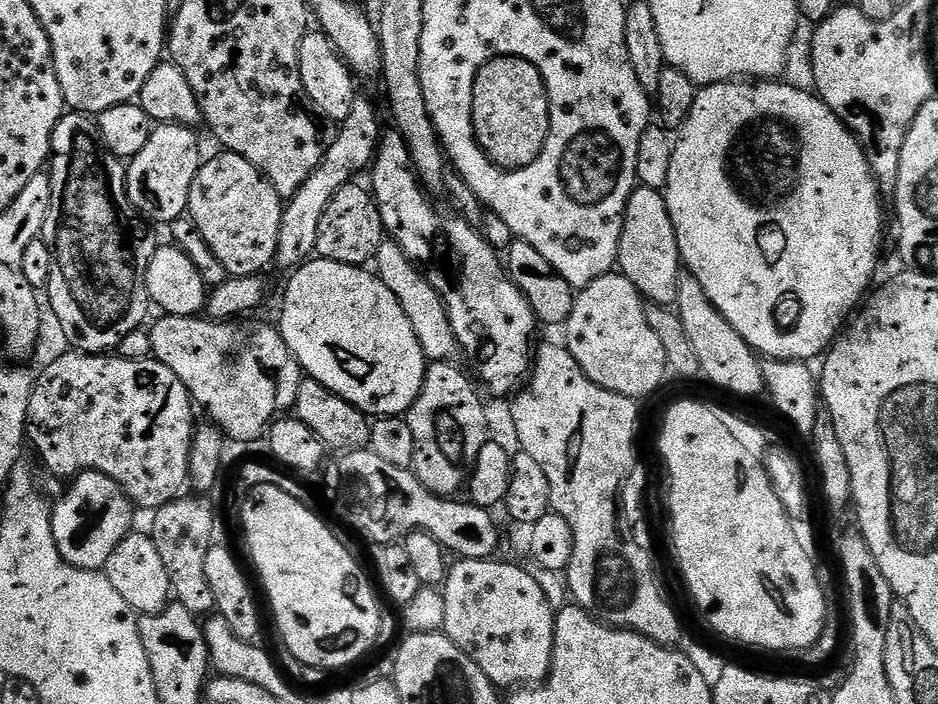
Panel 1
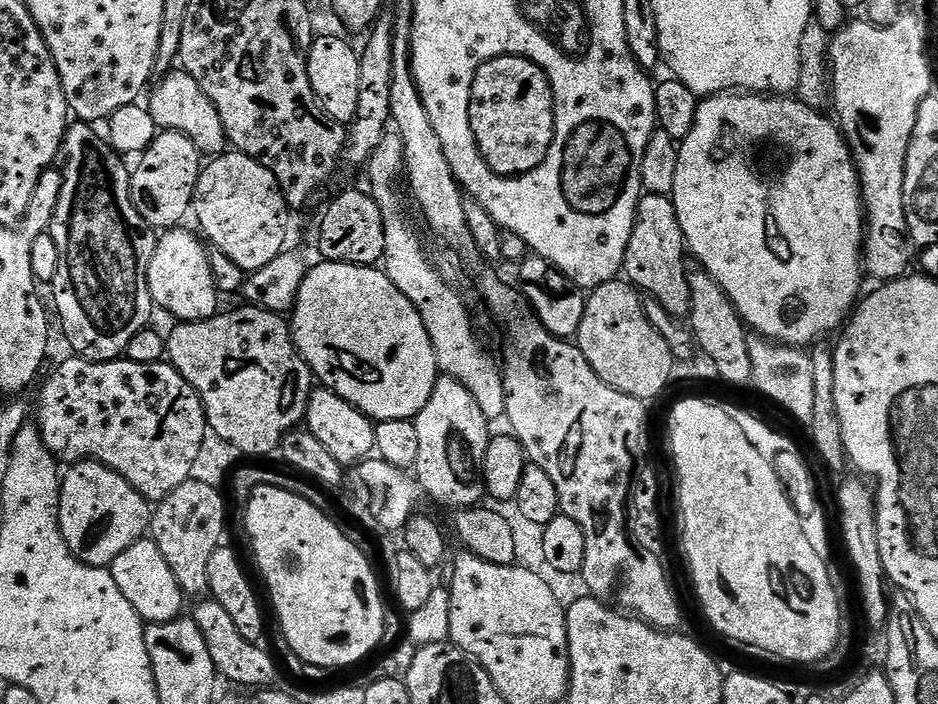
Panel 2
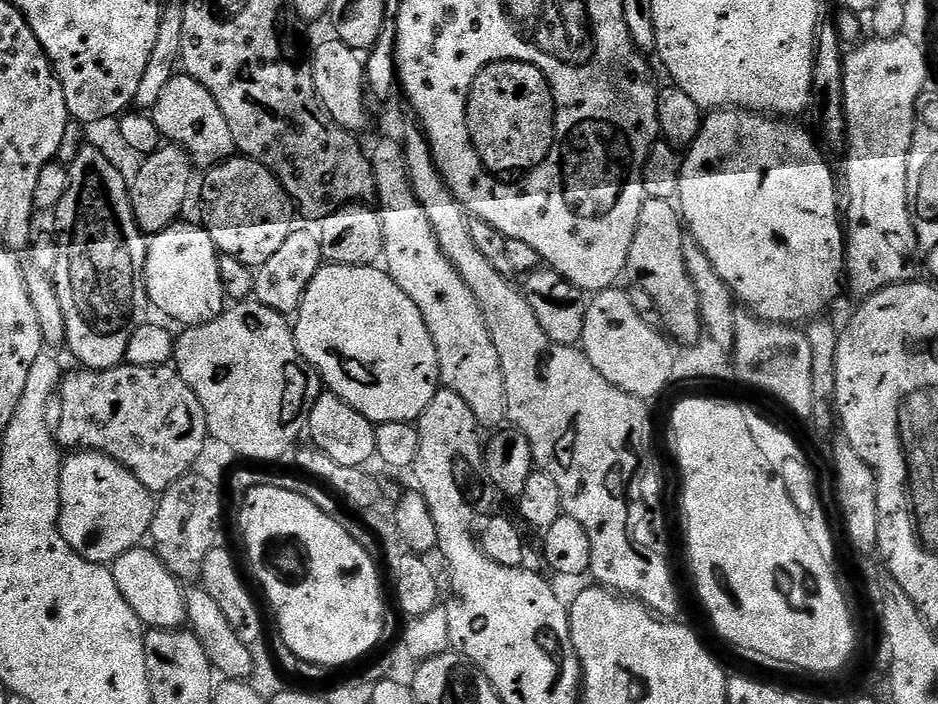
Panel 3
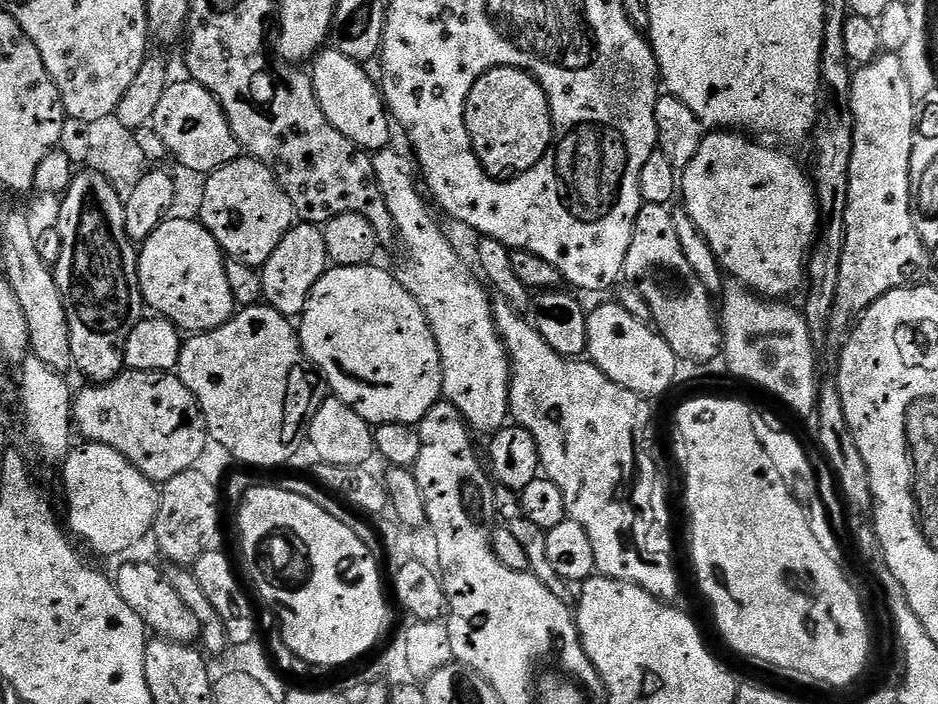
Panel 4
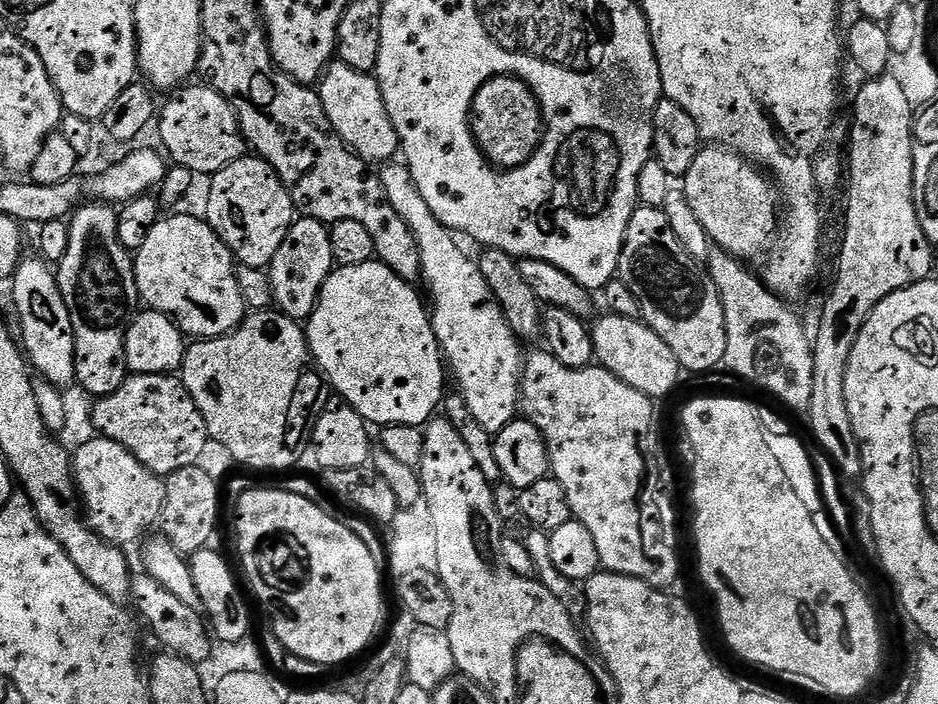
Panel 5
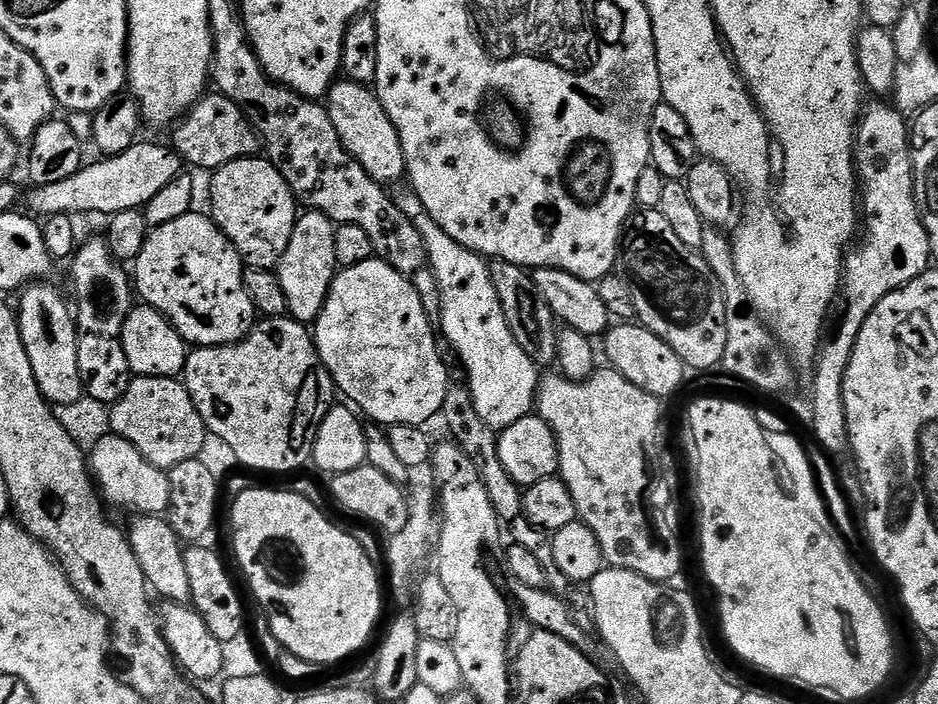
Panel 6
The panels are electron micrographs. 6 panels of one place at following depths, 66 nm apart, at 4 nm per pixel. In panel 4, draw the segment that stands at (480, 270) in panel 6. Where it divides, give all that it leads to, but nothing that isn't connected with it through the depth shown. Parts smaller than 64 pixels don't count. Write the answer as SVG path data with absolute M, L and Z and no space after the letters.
M396 146L381 148L372 156L374 174L378 178L382 198L386 198L386 207L394 217L399 243L402 248L404 244L408 251L408 257L398 271L398 279L426 314L426 322L436 339L440 369L444 372L443 399L464 415L473 433L495 434L510 420L512 361L496 329L492 313L494 300L477 273L472 273L464 265L447 234L436 225L428 209L429 201L420 197L421 185L418 180L416 185L412 177L413 161L409 157L408 160Z

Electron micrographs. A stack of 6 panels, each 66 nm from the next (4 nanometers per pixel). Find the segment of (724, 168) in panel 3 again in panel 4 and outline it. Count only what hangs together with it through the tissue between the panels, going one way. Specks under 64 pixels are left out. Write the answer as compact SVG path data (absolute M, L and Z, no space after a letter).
M712 130L707 133L702 142L702 146L698 146L698 154L694 154L694 162L690 162L690 166L686 166L682 170L682 200L684 196L683 211L690 214L690 218L694 218L694 226L698 226L698 230L702 234L702 238L706 238L706 242L710 246L710 250L714 250L716 261L720 263L721 269L731 279L738 280L748 289L752 289L756 295L765 298L788 298L791 292L796 292L806 280L806 261L809 258L810 249L813 247L814 241L818 236L820 227L820 213L816 203L816 190L813 181L806 173L800 169L800 164L788 152L783 152L780 148L767 148L764 144L759 144L759 139L749 138L747 135L741 134L736 130Z

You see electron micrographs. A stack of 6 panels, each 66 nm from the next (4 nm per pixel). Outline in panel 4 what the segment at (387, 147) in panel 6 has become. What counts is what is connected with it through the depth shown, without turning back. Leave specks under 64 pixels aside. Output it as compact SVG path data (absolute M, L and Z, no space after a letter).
M335 46L325 47L317 52L310 64L318 106L322 106L322 114L330 118L330 126L334 126L334 130L339 130L341 134L346 134L346 138L350 138L360 148L375 154L393 143L394 121L377 81L375 84L368 77L368 71L365 65L354 62L354 58L346 58L346 54L339 52Z

